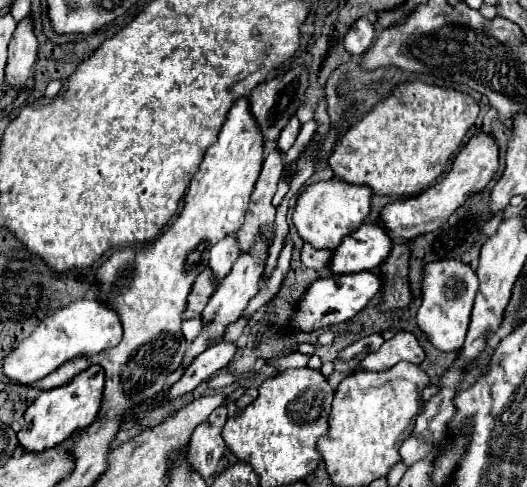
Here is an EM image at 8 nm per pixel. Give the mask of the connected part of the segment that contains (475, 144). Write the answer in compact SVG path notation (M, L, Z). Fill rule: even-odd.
M478 132L458 152L450 172L438 184L426 188L416 196L386 204L380 214L382 224L386 224L388 232L392 232L392 238L404 240L414 240L420 234L434 232L436 228L440 228L440 224L444 224L444 220L448 220L448 216L452 216L452 212L456 212L456 208L460 208L460 204L464 204L464 200L468 200L468 196L480 192L494 178L494 174L498 172L498 158L500 150L496 140L486 132Z

